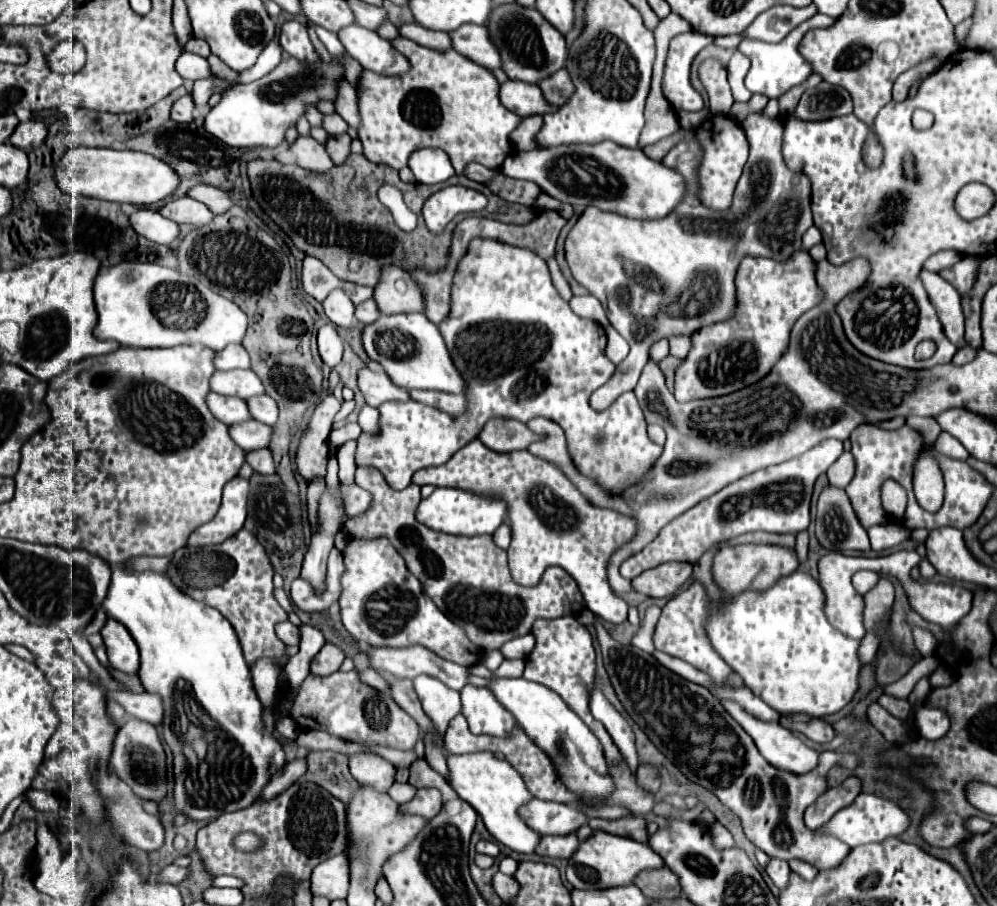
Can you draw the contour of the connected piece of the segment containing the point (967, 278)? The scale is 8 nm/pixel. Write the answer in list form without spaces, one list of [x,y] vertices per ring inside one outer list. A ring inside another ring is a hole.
[[[965,256],[959,264],[953,264],[949,268],[943,268],[937,272],[941,278],[951,282],[959,294],[965,294],[971,290],[973,280],[975,280],[975,270],[979,268],[979,258],[975,256]]]

